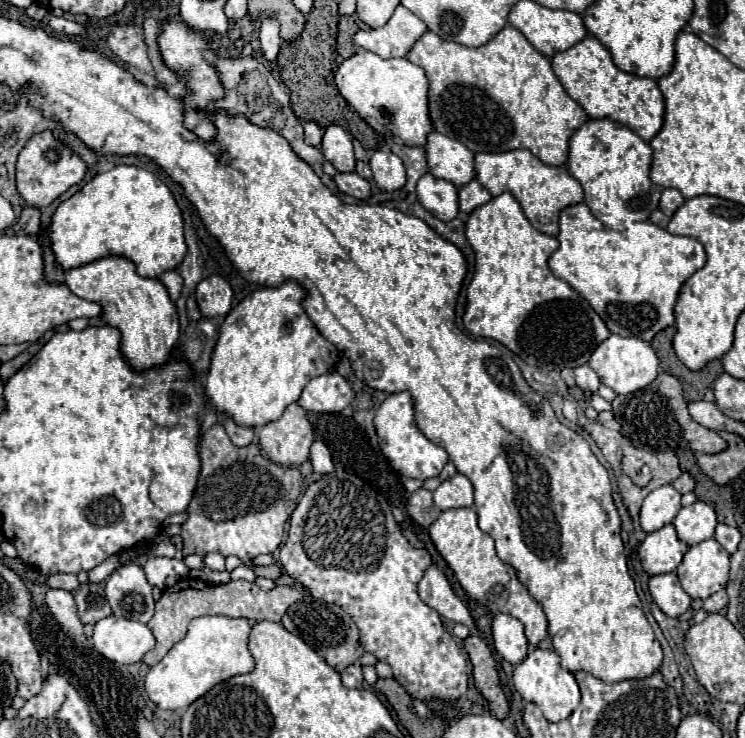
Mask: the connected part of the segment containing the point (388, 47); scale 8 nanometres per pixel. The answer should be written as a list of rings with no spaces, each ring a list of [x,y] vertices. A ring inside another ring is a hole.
[[[397,6],[395,14],[385,26],[375,30],[359,30],[353,36],[353,42],[381,58],[403,58],[425,32],[427,26],[421,18],[417,18],[405,6]]]

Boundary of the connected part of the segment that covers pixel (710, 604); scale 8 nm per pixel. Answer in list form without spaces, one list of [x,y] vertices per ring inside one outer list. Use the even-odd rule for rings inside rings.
[[[719,590],[719,592],[715,592],[713,596],[709,596],[707,600],[703,600],[703,610],[705,612],[721,612],[725,606],[727,606],[727,602],[729,602],[729,598],[727,598],[727,592],[725,590]]]

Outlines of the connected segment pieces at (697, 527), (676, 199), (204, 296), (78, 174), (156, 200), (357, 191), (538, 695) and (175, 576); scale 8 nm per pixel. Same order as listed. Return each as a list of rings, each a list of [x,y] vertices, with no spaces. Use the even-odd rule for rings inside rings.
[[[697,500],[695,504],[679,510],[679,514],[673,520],[673,526],[677,530],[679,540],[693,546],[707,538],[713,538],[713,532],[717,526],[717,516],[715,516],[713,506]]]
[[[667,188],[667,190],[663,190],[663,194],[661,194],[659,210],[665,212],[667,216],[673,216],[673,214],[677,212],[677,208],[683,206],[683,202],[685,202],[685,198],[681,196],[679,190],[675,190],[675,188]]]
[[[217,274],[201,280],[195,288],[197,304],[203,316],[213,318],[213,316],[227,316],[231,310],[231,286]]]
[[[51,130],[37,132],[25,144],[17,160],[17,190],[29,206],[47,208],[53,200],[65,194],[73,184],[79,184],[87,172],[87,164],[67,144],[57,140]]]
[[[119,164],[109,172],[97,174],[91,182],[81,188],[81,194],[75,192],[69,200],[61,202],[51,220],[51,248],[55,260],[63,268],[77,268],[79,264],[87,264],[97,260],[99,256],[127,256],[135,262],[139,276],[157,278],[165,270],[173,270],[185,256],[185,238],[183,238],[183,216],[171,194],[171,190],[151,172],[139,166]]]
[[[349,172],[349,174],[335,174],[333,176],[333,182],[337,184],[337,188],[349,196],[355,196],[359,200],[365,200],[369,198],[369,182],[365,178],[361,178],[359,174],[355,172]]]
[[[535,648],[533,652],[529,652],[525,656],[525,660],[521,664],[517,664],[517,668],[513,672],[513,684],[515,684],[517,692],[523,696],[523,700],[535,702],[543,710],[543,716],[551,722],[559,722],[559,720],[571,716],[571,712],[581,702],[579,686],[575,682],[573,672],[569,672],[561,666],[561,658],[553,650]]]
[[[149,558],[143,566],[147,580],[151,586],[157,586],[161,590],[177,584],[181,578],[189,574],[189,568],[179,558]]]

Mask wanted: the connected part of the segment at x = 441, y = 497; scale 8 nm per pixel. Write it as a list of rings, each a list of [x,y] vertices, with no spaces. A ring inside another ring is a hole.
[[[455,474],[451,480],[441,482],[441,486],[433,492],[433,500],[439,510],[471,506],[473,504],[473,486],[463,474]]]

